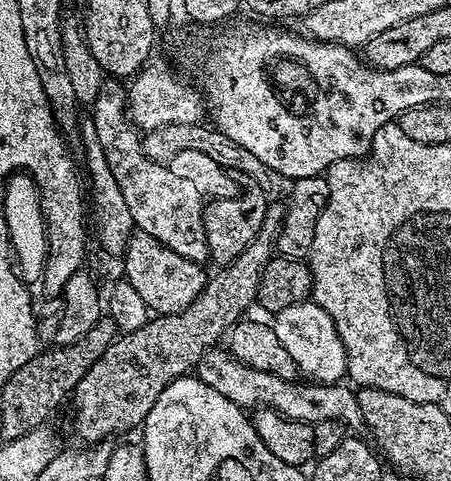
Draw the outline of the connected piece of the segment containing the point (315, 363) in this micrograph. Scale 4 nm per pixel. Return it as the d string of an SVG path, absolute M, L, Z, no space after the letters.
M313 299L296 303L292 307L284 307L284 311L273 314L272 324L276 331L276 339L284 343L284 351L292 355L292 363L296 363L299 374L305 380L320 385L333 385L346 377L346 348L324 307L320 307Z

